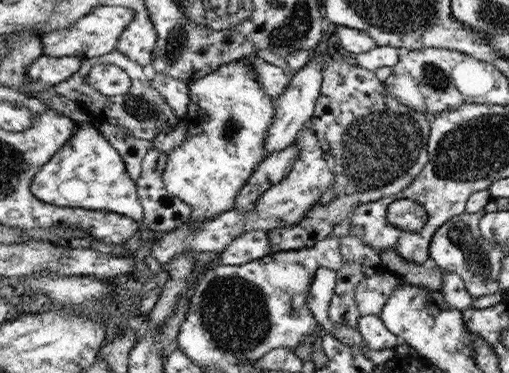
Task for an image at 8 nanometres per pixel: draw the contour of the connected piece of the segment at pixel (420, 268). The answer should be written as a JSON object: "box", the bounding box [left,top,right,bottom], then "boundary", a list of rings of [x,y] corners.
{"box":[380,251,445,291],"boundary":[[[384,251],[380,254],[380,258],[382,269],[394,272],[415,286],[436,291],[439,291],[441,286],[443,286],[445,271],[439,268],[439,266],[432,263],[424,265],[409,263],[401,259],[399,254],[396,254],[394,251]]]}

